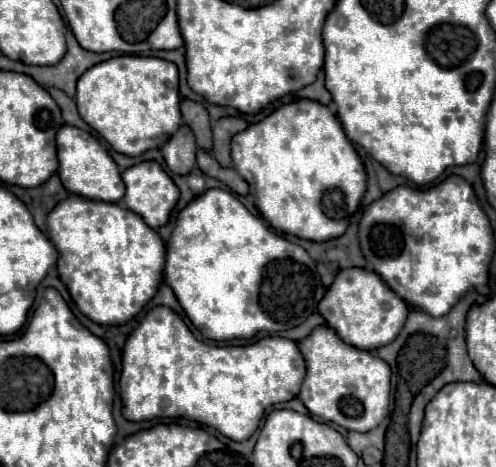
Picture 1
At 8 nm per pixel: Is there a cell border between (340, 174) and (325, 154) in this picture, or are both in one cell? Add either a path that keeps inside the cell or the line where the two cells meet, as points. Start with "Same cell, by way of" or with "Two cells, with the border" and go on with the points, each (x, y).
Same cell, by way of (328, 167)

